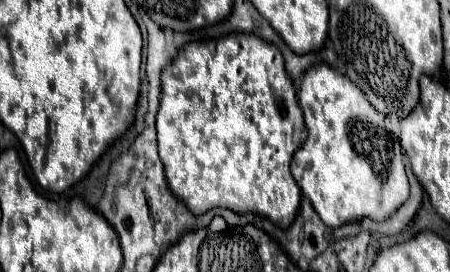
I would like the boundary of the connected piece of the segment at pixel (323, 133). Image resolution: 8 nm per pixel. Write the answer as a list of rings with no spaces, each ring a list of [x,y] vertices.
[[[326,63],[312,65],[304,73],[298,101],[308,137],[294,153],[292,175],[320,219],[336,229],[344,221],[360,221],[364,217],[384,221],[390,217],[408,199],[410,185],[400,145],[386,131],[384,115],[368,103],[348,77]]]

